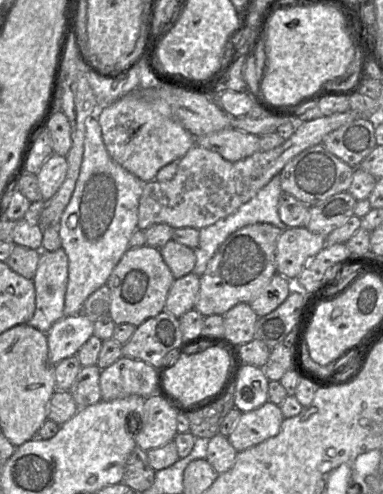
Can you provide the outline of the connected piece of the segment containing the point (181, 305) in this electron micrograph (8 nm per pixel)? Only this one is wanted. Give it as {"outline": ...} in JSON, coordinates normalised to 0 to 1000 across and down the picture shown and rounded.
{"outline":[[[504,551],[457,565],[433,605],[431,630],[467,644],[504,626],[520,581],[522,559]]]}

